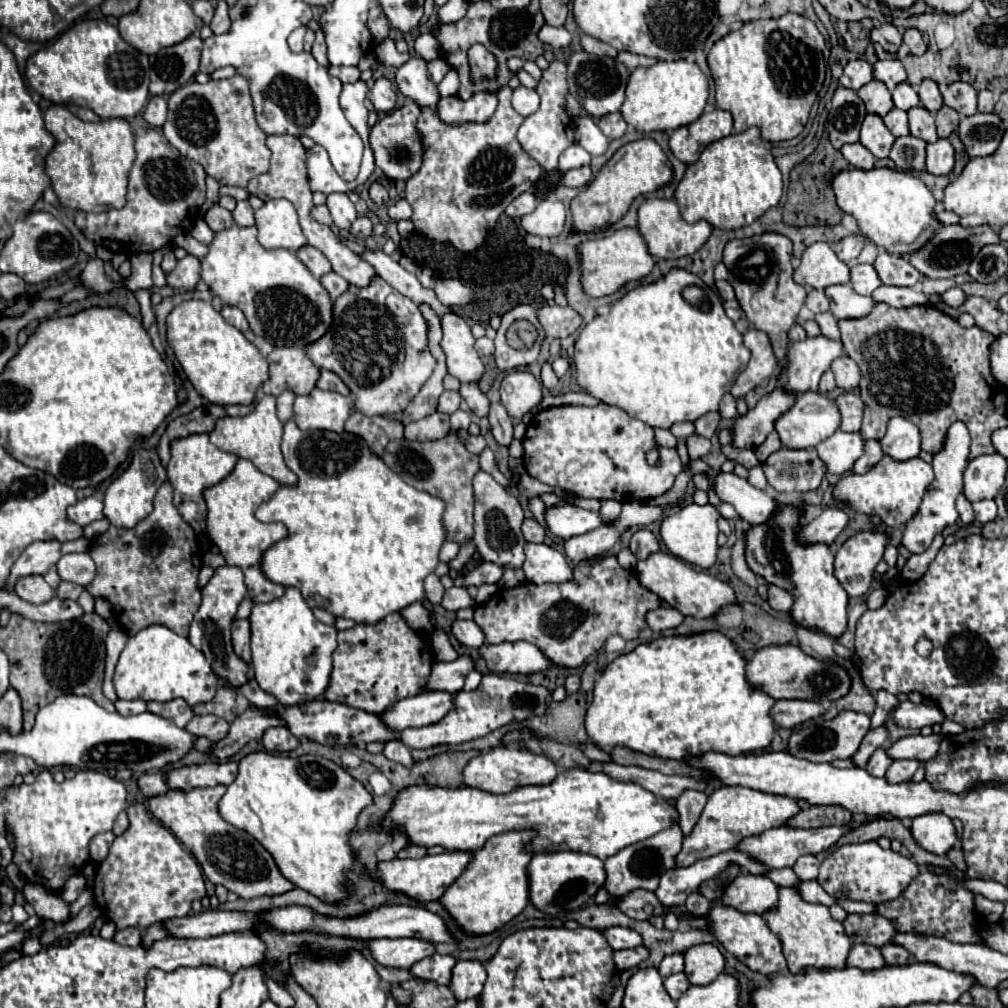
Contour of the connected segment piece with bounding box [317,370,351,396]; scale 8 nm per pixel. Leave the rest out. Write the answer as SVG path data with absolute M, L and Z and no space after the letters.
M321 370L321 378L317 382L317 388L321 388L321 390L335 390L335 392L339 392L343 396L351 396L351 390L343 384L343 380L339 380L339 376L335 376L329 370Z

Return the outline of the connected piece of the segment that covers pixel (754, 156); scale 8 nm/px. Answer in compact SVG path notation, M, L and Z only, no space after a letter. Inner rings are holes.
M751 126L741 134L731 134L709 144L701 152L699 160L689 164L675 190L675 200L689 224L707 220L715 228L735 230L755 222L769 208L777 206L781 192L783 178L771 154L769 142L763 140L759 128Z

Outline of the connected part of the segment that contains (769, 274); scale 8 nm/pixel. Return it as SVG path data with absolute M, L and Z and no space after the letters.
M769 232L769 234L761 234L761 236L753 236L753 238L743 238L743 240L731 240L731 242L727 242L725 252L723 252L723 264L729 270L729 284L735 290L735 296L739 300L741 310L745 312L747 320L757 330L763 330L771 338L771 344L775 346L773 352L777 356L779 370L785 370L785 366L787 366L787 346L789 346L787 332L789 332L789 328L797 320L799 304L789 304L789 306L781 304L781 306L775 306L777 286L779 286L779 274L781 274L781 270L779 270L779 258L775 256L775 250L769 244L761 242L759 238L773 238L773 240L777 240L779 234Z

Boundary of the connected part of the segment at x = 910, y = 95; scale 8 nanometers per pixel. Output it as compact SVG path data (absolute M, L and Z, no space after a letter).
M903 82L903 84L899 84L899 86L893 90L893 102L895 102L895 108L907 112L907 110L919 106L919 96L917 96L917 92L909 86L909 82Z

